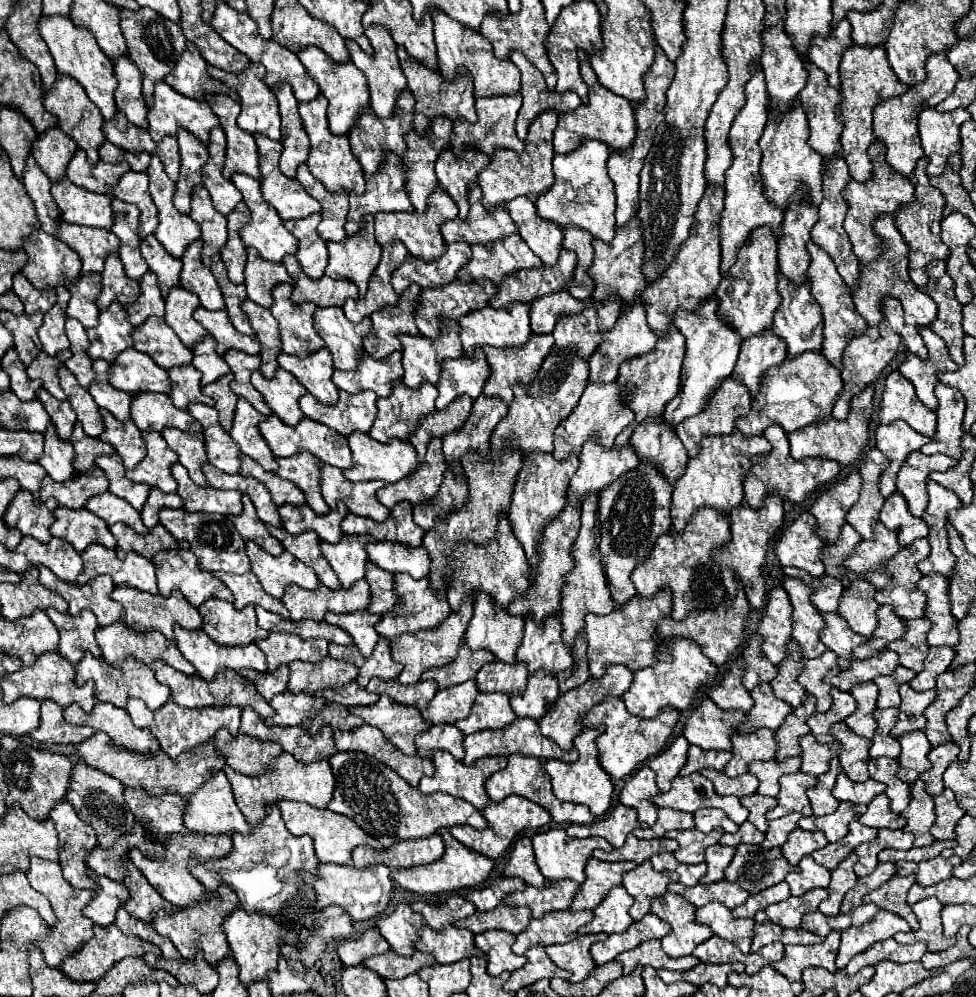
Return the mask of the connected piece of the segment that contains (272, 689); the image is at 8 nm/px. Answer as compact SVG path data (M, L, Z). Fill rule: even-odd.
M279 667L279 671L273 671L273 673L263 673L263 675L257 675L255 671L251 669L243 669L239 671L245 679L249 679L257 691L263 695L265 701L273 699L275 695L287 691L287 681L289 681L289 667Z

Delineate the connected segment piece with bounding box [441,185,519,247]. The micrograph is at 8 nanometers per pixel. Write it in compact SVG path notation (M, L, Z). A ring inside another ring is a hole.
M473 185L469 189L469 203L471 203L471 211L467 221L461 219L453 219L447 221L441 227L441 233L445 237L445 243L459 243L465 241L469 245L493 245L495 241L501 241L509 235L519 233L517 225L513 223L513 219L509 217L509 213L505 209L495 211L495 215L491 215L483 201L481 201L481 187Z

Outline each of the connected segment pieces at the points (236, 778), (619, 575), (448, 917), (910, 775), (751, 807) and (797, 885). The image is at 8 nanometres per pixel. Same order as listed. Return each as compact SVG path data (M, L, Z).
M281 753L279 761L275 761L271 765L275 767L275 771L261 775L261 777L245 777L227 765L223 767L229 783L233 785L233 795L235 795L237 807L241 809L241 813L245 815L245 821L251 827L255 827L263 821L267 805L277 805L281 799L303 801L303 803L309 803L317 809L325 809L329 805L329 801L333 799L335 777L331 773L329 761L315 761L313 765L303 765L303 763L297 763L289 753Z
M641 463L635 471L629 471L611 485L609 491L603 491L599 497L599 521L601 521L601 557L603 571L607 577L607 587L617 605L625 605L635 597L635 585L631 583L631 573L641 565L653 551L657 539L671 531L671 491L669 483L659 479L659 471L651 463Z
M449 895L443 903L429 901L413 901L411 909L421 913L427 925L435 931L441 931L443 925L453 925L459 919L465 919L475 913L475 907L461 895Z
M923 731L905 733L899 737L901 743L901 755L899 755L899 775L909 785L919 779L923 771L931 767L931 761L927 759L931 745L927 743L927 737Z
M751 795L751 797L743 797L743 801L741 801L741 805L749 811L749 821L761 831L761 833L765 833L767 831L767 819L765 819L765 813L769 811L769 809L773 809L775 807L775 803L777 803L777 799L775 797L763 797L763 795Z
M805 857L799 863L799 871L791 871L785 881L789 883L791 895L799 897L799 895L805 895L811 889L827 887L829 885L829 877L831 877L831 873L825 867L815 863L811 857Z

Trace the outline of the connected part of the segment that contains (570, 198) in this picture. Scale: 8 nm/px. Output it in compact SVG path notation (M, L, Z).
M589 139L579 149L567 155L555 155L553 173L555 187L537 199L537 215L561 227L579 227L589 231L595 239L611 243L615 237L615 191L607 175L609 147L601 141Z

